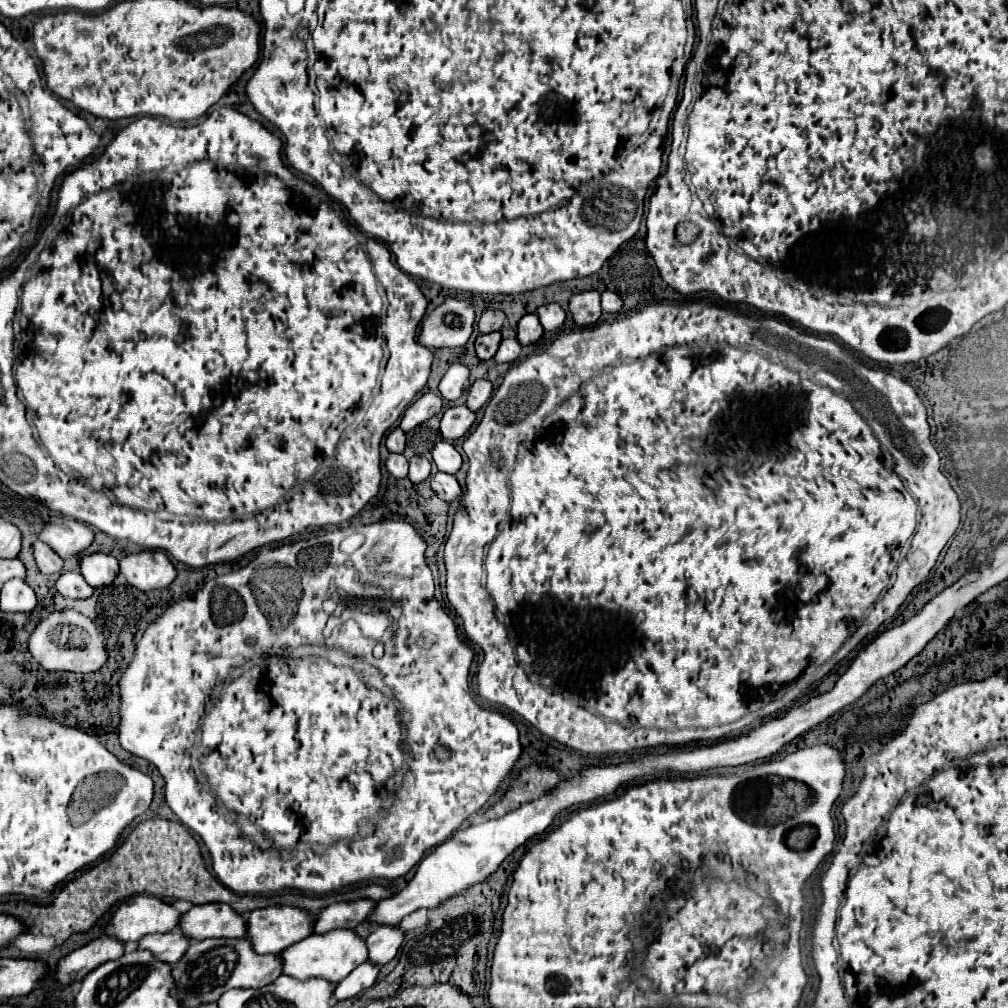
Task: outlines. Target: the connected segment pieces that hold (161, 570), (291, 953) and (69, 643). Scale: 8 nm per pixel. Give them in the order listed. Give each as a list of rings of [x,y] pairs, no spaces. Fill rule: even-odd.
[[[141,551],[127,555],[119,561],[119,567],[127,583],[139,591],[169,587],[177,577],[173,563],[163,551]]]
[[[333,929],[333,933],[313,933],[311,937],[299,941],[297,945],[285,949],[283,957],[283,973],[295,979],[321,977],[331,983],[339,983],[347,977],[357,965],[367,961],[369,951],[365,949],[365,939],[355,929]]]
[[[67,609],[55,611],[41,621],[29,637],[29,651],[39,661],[41,667],[49,671],[79,671],[79,673],[95,673],[99,671],[107,659],[107,637],[101,627],[95,625],[89,617]]]

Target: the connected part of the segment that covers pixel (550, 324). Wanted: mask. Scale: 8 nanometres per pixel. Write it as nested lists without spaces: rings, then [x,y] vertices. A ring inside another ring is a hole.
[[[549,303],[537,309],[537,315],[541,319],[541,325],[545,331],[555,331],[557,327],[561,327],[567,319],[567,313],[561,309],[561,305],[557,303]]]

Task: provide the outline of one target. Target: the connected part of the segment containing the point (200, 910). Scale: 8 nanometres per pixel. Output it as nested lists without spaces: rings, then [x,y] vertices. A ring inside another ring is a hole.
[[[225,903],[193,905],[181,917],[185,935],[201,941],[209,937],[245,937],[245,919]]]

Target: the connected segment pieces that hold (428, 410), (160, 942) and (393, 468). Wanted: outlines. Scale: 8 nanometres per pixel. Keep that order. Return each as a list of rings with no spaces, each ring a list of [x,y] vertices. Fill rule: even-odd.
[[[425,393],[421,395],[403,415],[401,419],[401,429],[407,433],[411,429],[415,429],[417,425],[429,421],[431,417],[435,417],[439,411],[441,411],[441,397],[439,395],[433,395],[433,393]]]
[[[177,931],[163,935],[147,935],[139,941],[139,949],[149,949],[151,953],[155,953],[155,957],[171,965],[175,965],[185,955],[187,947],[189,941],[185,941],[185,937],[181,937],[181,933]]]
[[[391,453],[389,459],[385,461],[385,465],[387,465],[387,471],[389,471],[393,477],[397,477],[397,479],[407,477],[407,473],[409,473],[409,461],[407,461],[403,455]]]

